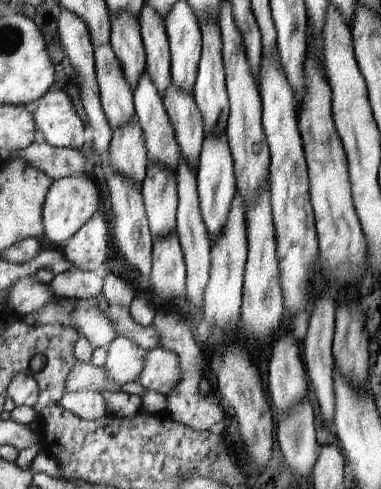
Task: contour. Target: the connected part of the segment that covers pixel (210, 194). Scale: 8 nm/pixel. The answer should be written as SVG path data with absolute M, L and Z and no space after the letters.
M224 131L205 135L198 157L196 178L202 218L212 244L226 224L228 209L237 191L231 150Z

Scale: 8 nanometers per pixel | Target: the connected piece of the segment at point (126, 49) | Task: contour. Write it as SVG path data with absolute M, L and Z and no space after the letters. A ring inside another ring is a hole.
M127 10L112 14L112 40L109 43L122 62L127 81L135 87L140 75L146 71L138 17Z

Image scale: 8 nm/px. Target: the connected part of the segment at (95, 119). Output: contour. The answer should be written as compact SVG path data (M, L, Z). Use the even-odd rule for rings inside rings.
M61 9L59 19L57 20L57 31L61 38L61 45L64 49L65 55L71 62L72 68L77 72L80 80L80 95L81 101L88 117L88 122L93 130L94 148L97 152L104 156L108 152L109 144L111 143L113 128L109 123L108 117L104 114L101 98L95 75L95 56L93 51L93 44L90 38L90 33L86 23L72 11Z

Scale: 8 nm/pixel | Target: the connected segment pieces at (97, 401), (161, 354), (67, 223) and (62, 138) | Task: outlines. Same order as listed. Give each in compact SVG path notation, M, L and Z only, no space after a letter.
M94 391L66 392L59 401L58 407L73 412L77 417L91 421L103 418L108 414L102 393Z
M158 348L147 352L144 368L136 382L148 390L156 390L165 397L175 390L181 368L174 351Z
M85 173L54 180L42 209L44 241L56 244L59 249L65 247L82 225L86 225L98 210L100 188Z
M48 90L38 100L33 118L35 126L38 126L39 139L53 147L70 147L80 151L84 146L86 126L65 91Z

